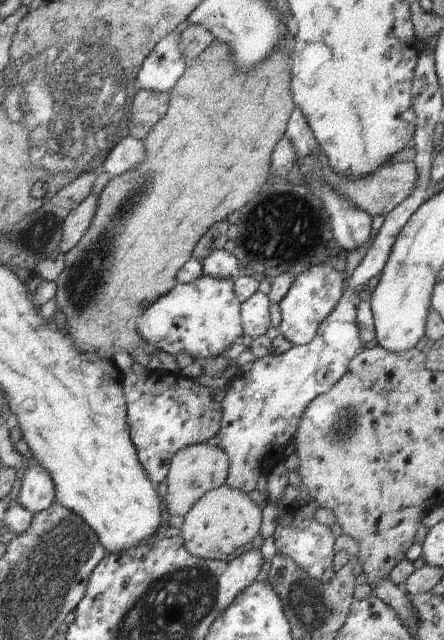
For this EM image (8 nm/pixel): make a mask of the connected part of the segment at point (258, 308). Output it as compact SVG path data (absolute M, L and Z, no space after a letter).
M257 290L247 301L240 304L244 335L255 339L265 335L270 327L270 299Z

